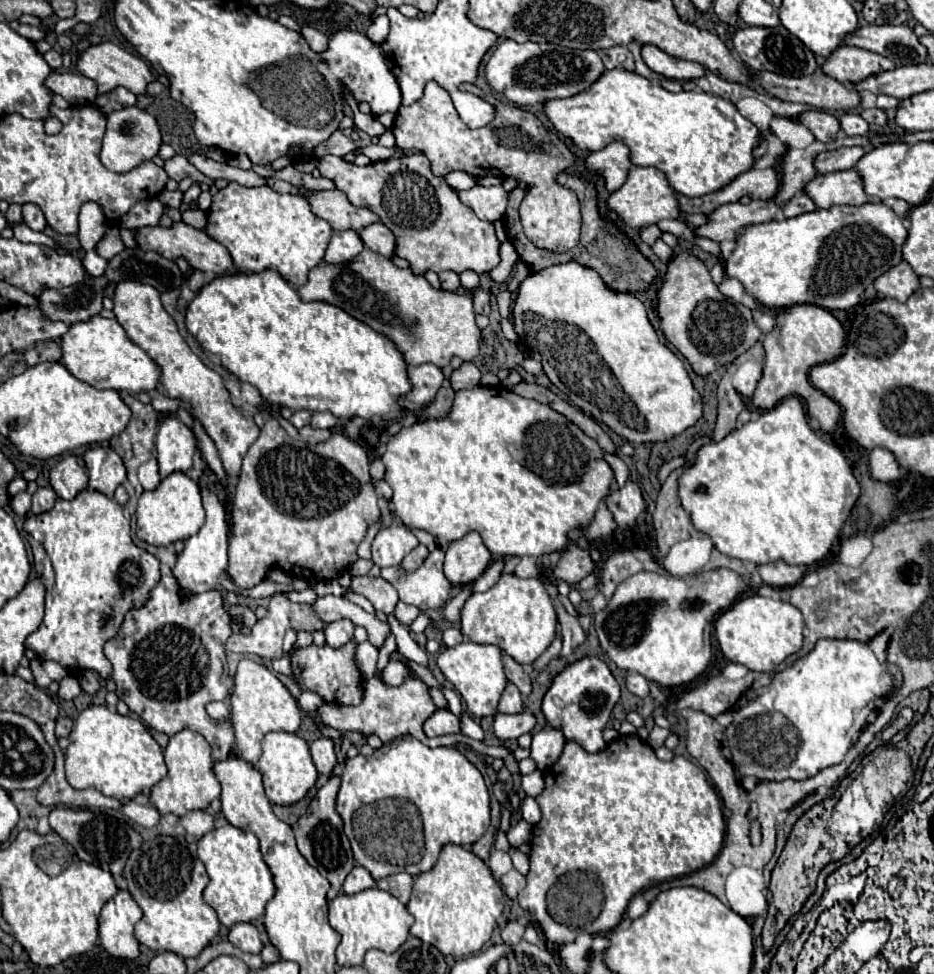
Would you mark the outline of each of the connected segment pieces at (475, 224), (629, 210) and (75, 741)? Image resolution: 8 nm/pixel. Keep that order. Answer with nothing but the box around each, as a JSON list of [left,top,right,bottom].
[[318,153,500,275],[606,167,680,229],[66,705,166,801]]

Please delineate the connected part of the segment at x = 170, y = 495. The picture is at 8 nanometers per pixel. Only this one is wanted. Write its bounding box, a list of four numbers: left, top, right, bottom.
[136,473,204,545]

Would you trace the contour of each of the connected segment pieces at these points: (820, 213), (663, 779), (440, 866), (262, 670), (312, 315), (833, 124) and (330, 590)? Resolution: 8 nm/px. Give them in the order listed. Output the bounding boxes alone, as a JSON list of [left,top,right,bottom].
[[724,203,906,309],[518,735,726,945],[406,843,504,957],[230,659,300,765],[186,269,410,419],[798,109,840,143],[315,579,346,597]]

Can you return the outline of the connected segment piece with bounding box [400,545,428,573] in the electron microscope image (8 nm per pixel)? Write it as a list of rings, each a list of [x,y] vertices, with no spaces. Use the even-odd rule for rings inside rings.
[[[418,545],[412,553],[408,553],[408,555],[402,559],[400,569],[402,569],[402,571],[406,571],[406,573],[416,571],[416,569],[424,563],[424,559],[426,559],[426,557],[428,557],[428,549],[426,549],[424,545]]]

